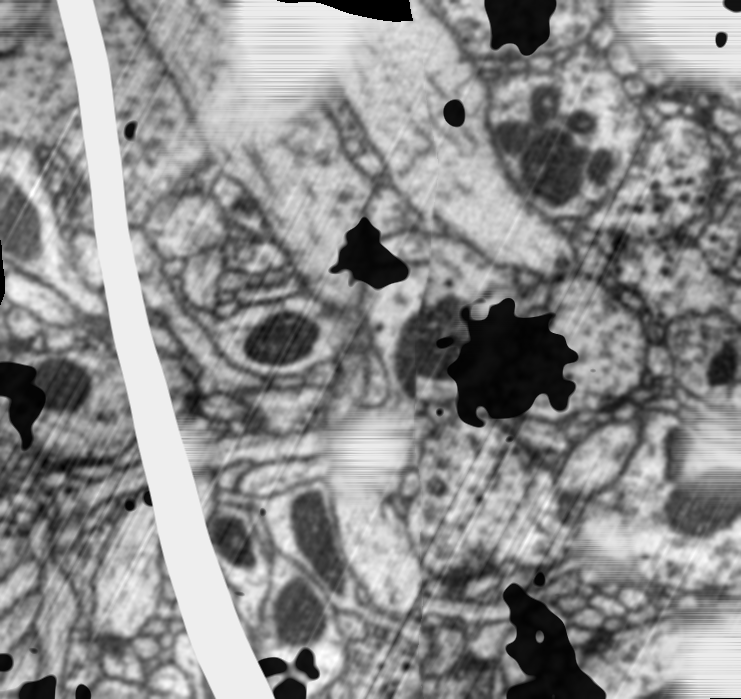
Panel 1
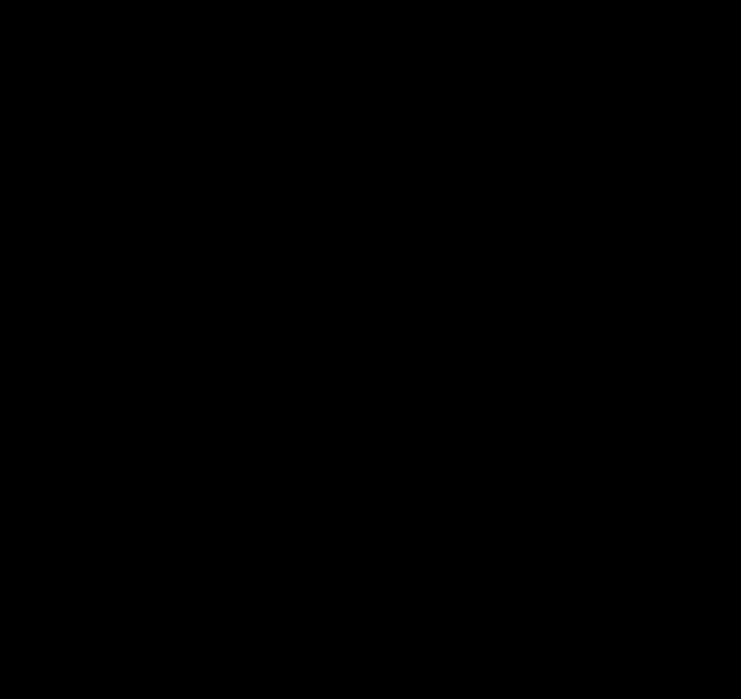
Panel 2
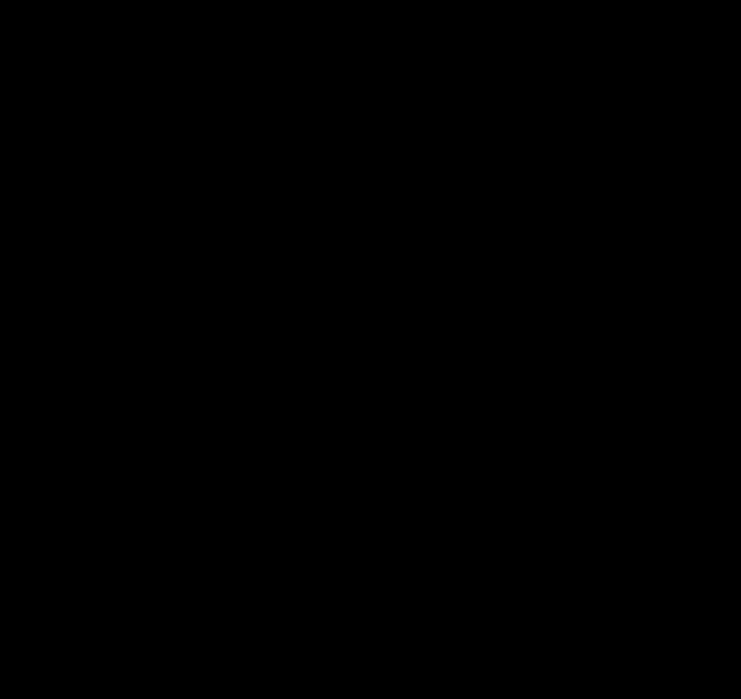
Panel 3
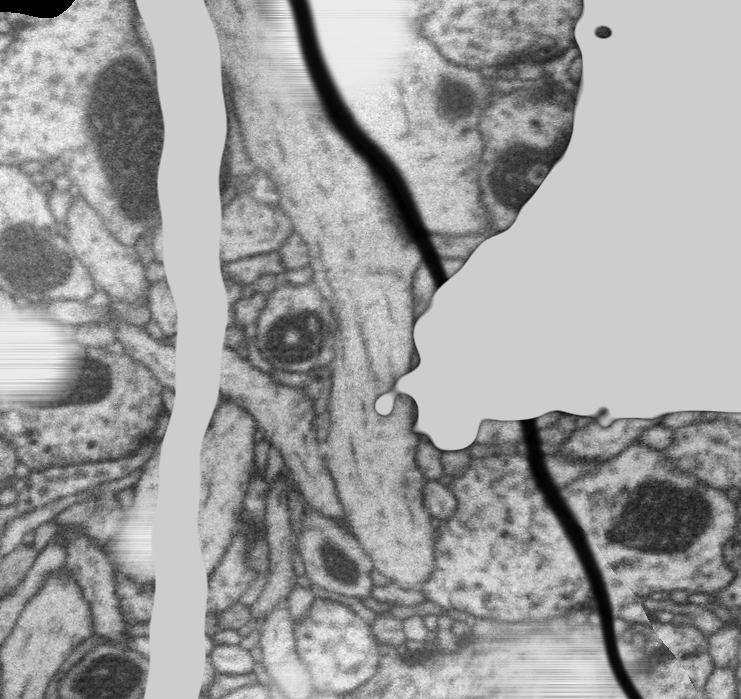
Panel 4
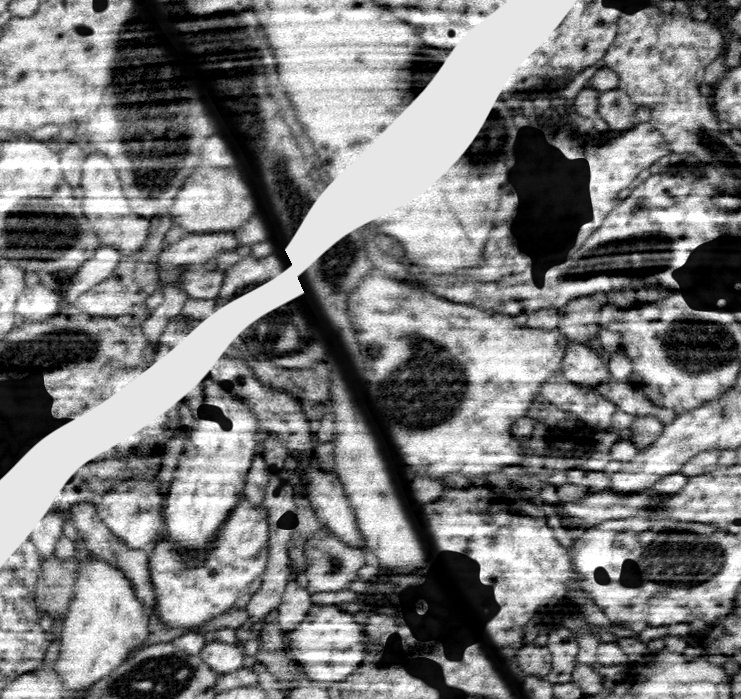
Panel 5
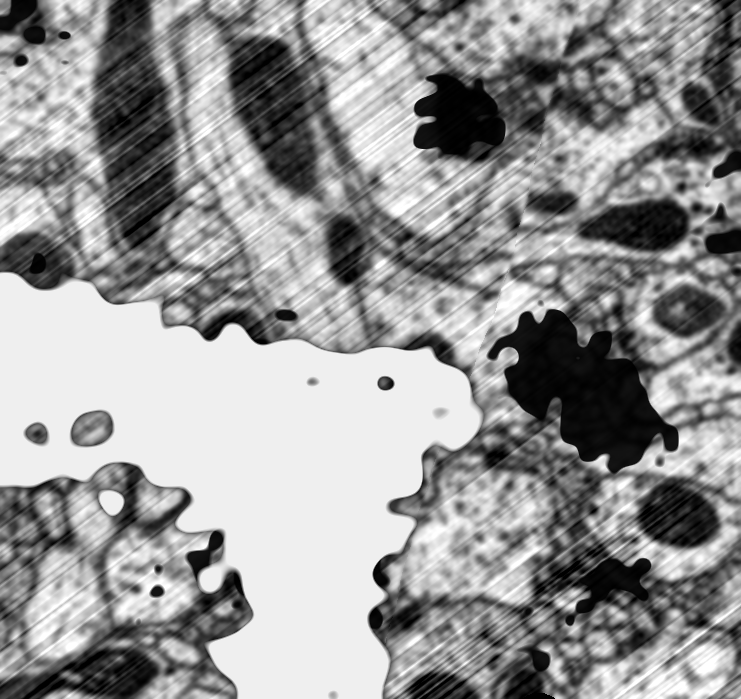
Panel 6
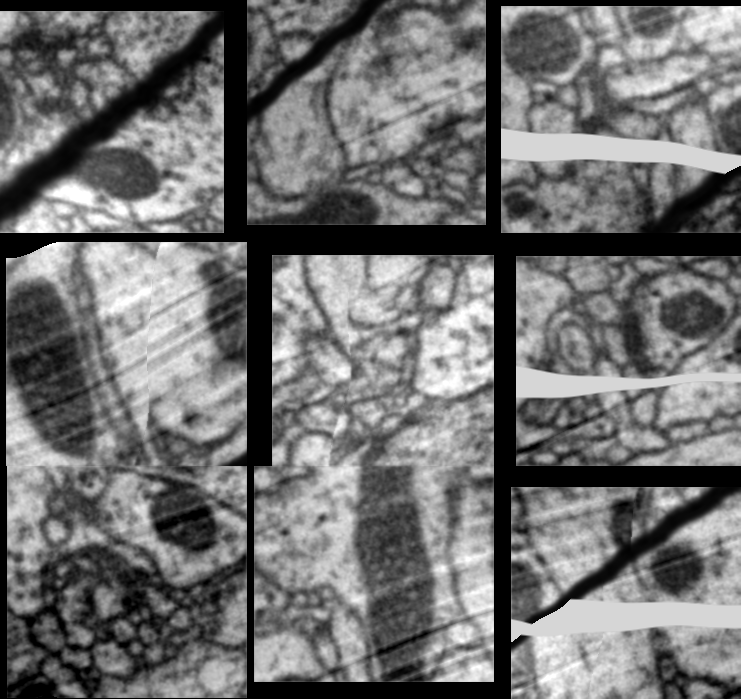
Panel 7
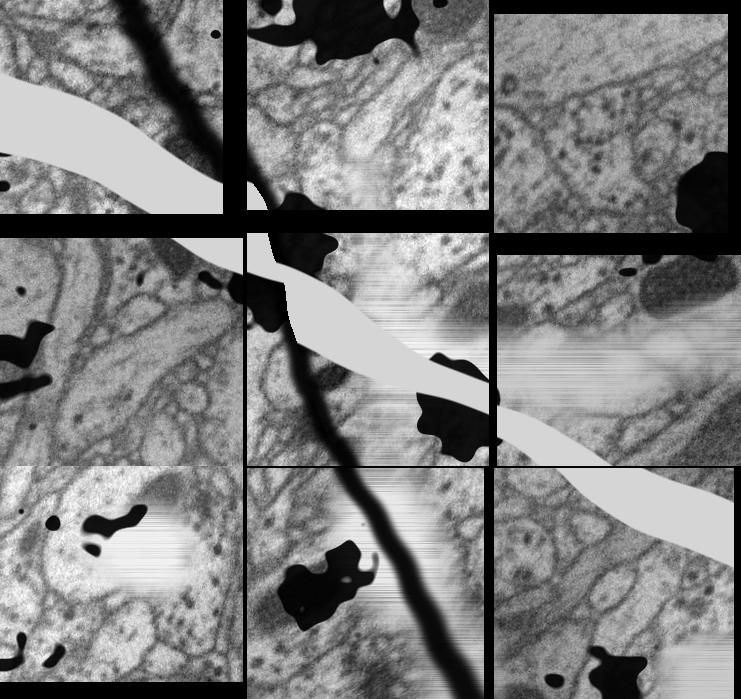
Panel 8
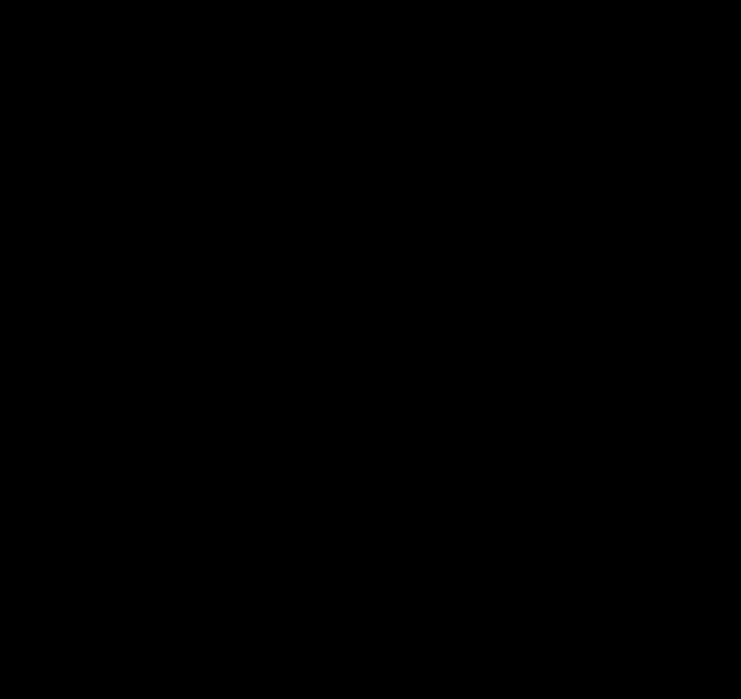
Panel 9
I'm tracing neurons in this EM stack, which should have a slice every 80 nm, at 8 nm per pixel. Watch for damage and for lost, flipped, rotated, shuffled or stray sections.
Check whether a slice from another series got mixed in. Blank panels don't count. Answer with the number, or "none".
8

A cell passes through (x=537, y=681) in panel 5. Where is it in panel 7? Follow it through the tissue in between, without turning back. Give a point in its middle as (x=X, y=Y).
(x=67, y=682)

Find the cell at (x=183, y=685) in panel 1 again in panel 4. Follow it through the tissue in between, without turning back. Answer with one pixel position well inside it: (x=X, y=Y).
(x=228, y=659)

